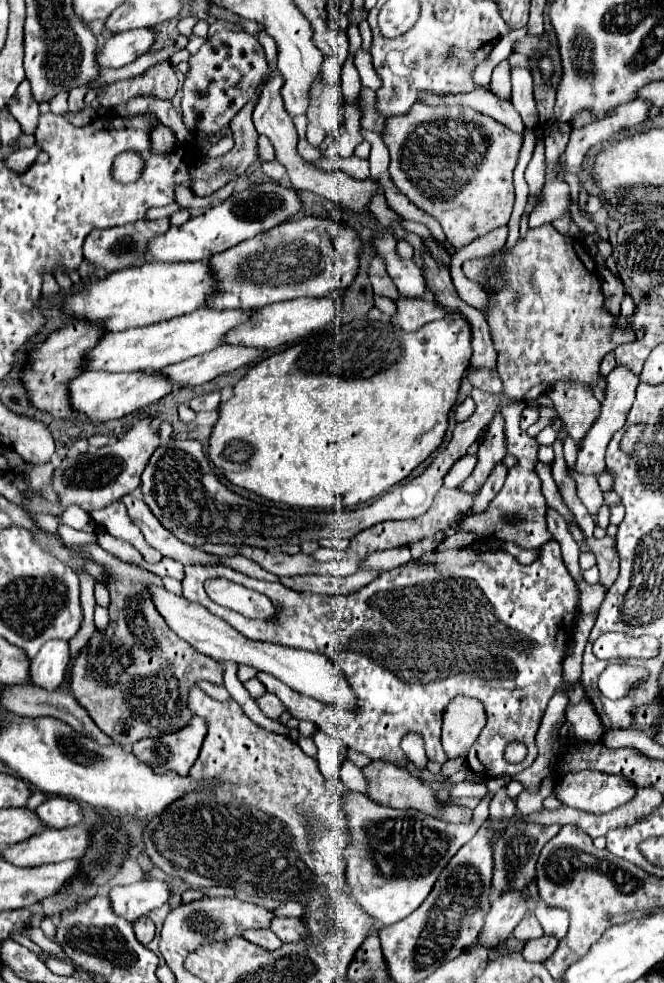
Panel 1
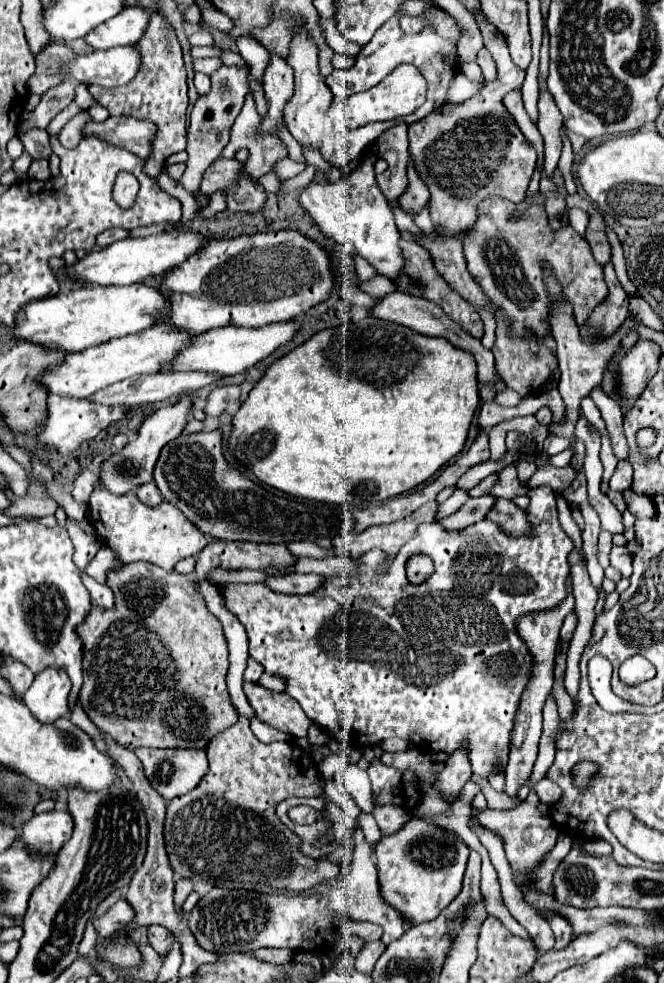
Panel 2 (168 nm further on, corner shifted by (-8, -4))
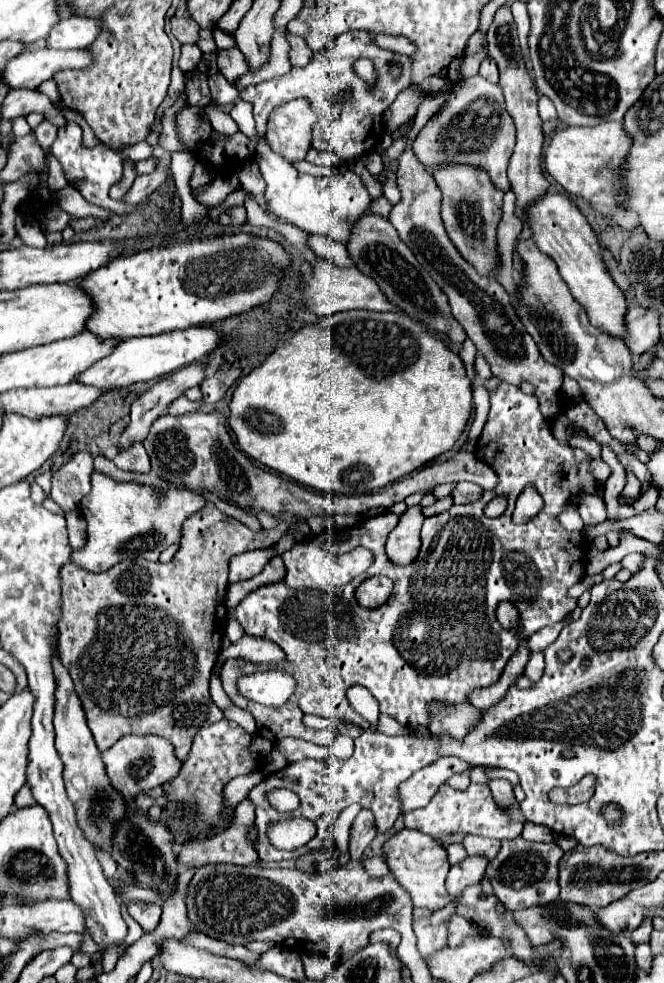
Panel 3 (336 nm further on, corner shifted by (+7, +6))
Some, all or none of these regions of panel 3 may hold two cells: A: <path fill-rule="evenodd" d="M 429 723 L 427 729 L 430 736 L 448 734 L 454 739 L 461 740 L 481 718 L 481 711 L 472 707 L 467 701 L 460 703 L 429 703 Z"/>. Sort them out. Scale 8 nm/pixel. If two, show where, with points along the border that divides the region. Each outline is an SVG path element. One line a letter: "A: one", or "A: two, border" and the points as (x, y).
A: one

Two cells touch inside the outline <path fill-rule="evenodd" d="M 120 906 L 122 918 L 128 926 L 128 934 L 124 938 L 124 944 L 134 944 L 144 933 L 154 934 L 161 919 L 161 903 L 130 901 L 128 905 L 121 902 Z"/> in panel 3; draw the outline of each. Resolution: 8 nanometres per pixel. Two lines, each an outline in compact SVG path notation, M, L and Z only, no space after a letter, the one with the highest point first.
M130 901L127 907L128 913L130 913L129 915L142 926L143 932L154 934L161 919L161 903Z
M121 902L121 913L122 918L124 918L126 925L128 926L128 934L126 934L126 938L124 938L124 944L132 945L134 942L138 941L141 936L143 936L143 928L136 922L128 913L128 907L125 903Z

